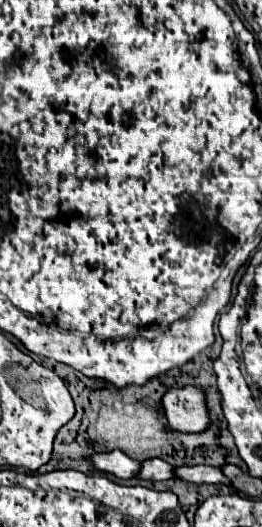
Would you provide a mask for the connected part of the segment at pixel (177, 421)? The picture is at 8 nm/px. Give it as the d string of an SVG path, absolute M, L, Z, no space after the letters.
M187 385L179 389L169 389L163 397L163 407L169 427L173 427L175 431L201 433L211 425L203 387Z

